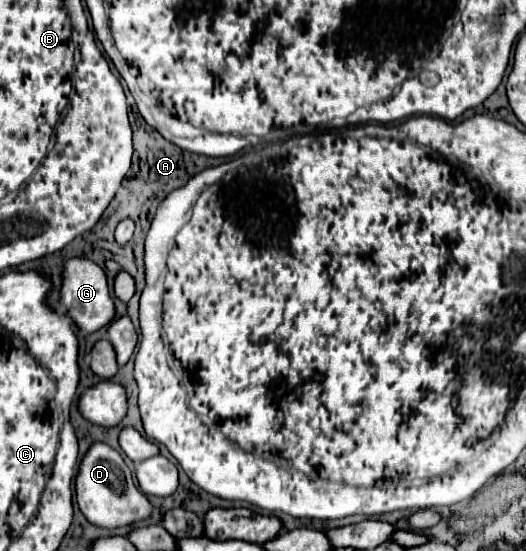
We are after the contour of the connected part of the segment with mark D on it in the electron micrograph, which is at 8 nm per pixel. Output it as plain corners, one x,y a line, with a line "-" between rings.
93,442
79,462
79,472
75,476
75,498
79,510
91,524
101,528
117,528
151,514
151,504
147,496
139,490
131,470
123,462
121,454
105,442

